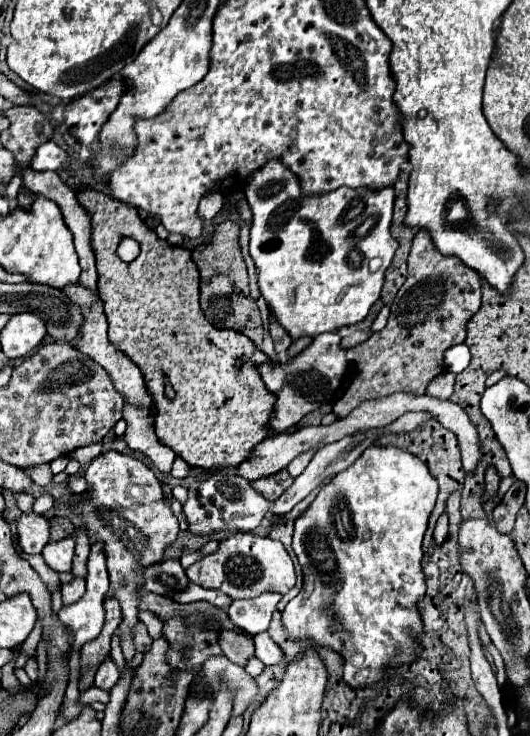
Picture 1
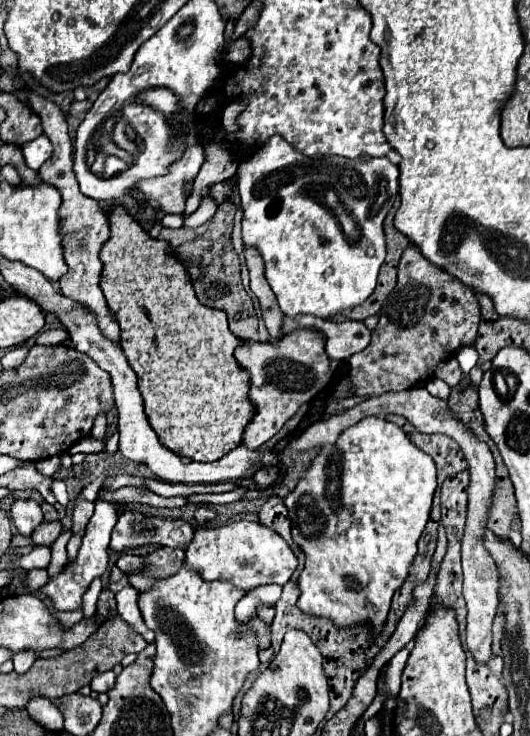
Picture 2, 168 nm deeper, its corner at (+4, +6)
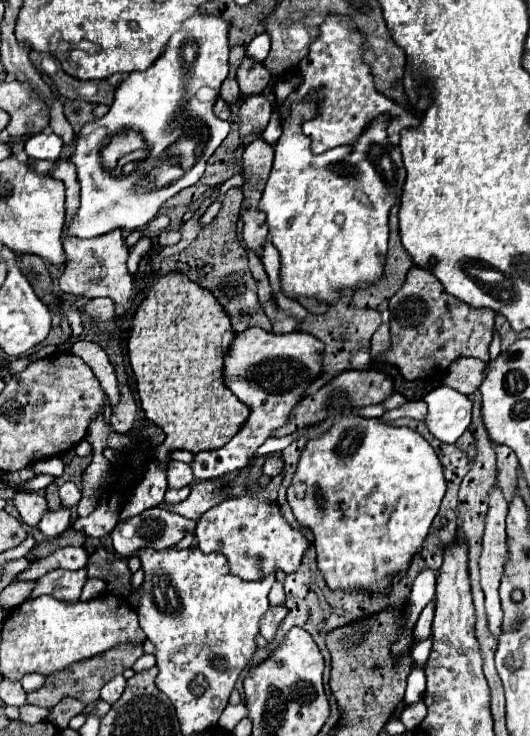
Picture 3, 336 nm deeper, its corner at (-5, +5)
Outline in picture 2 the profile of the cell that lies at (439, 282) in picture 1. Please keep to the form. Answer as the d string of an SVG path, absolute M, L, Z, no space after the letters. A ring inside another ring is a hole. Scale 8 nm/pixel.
M409 245L399 261L395 291L383 303L379 311L379 325L371 331L371 343L361 353L355 353L347 359L351 367L351 397L373 397L385 391L403 391L419 381L433 377L437 365L451 357L455 349L471 345L477 335L477 325L479 303L475 291L467 289L467 285L463 285L461 281L455 281L455 277L449 277L449 273L443 273L443 269L431 265L419 253L419 249L415 249L415 245Z

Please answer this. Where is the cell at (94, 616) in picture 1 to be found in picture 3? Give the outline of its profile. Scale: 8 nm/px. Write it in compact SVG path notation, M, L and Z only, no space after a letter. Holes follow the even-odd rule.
M86 568L82 570L52 570L48 574L44 574L42 578L38 578L30 598L36 598L36 596L42 596L42 594L48 594L52 598L58 598L58 600L78 600L80 598L80 592L82 592L82 586L86 584Z

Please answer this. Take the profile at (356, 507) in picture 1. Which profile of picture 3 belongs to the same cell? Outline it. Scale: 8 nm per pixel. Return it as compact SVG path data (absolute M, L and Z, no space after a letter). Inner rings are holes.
M342 412L328 432L308 440L304 446L288 488L288 502L298 522L314 532L318 568L330 590L366 588L370 592L386 592L392 576L408 570L412 556L420 550L444 494L442 466L432 446L418 432L388 426L378 418Z

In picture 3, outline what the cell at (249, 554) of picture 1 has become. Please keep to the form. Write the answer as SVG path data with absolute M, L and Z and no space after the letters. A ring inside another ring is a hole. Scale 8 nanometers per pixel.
M246 492L210 508L196 526L198 548L202 552L222 552L228 558L230 572L246 580L262 580L278 568L286 574L298 570L308 548L306 536L292 528L280 514L280 508L266 492Z

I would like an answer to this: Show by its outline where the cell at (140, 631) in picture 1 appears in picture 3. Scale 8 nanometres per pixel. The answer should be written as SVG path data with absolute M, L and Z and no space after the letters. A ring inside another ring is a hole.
M120 644L120 646L116 646L112 650L106 650L104 654L98 654L94 658L90 658L90 660L76 662L74 666L68 666L66 670L60 670L56 674L46 676L46 684L38 692L28 692L28 704L42 706L42 708L52 708L62 698L70 696L70 698L76 698L76 700L80 700L80 702L84 702L88 706L88 704L92 704L92 702L96 702L100 698L100 690L108 680L112 680L114 676L122 674L126 668L132 668L132 664L142 654L144 654L144 650L138 644Z

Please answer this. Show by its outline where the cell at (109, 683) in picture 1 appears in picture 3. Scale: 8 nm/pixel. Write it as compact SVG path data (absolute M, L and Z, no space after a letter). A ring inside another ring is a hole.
M116 676L116 678L112 678L104 688L102 688L102 694L100 694L100 698L104 700L104 702L108 702L108 704L114 704L120 696L122 696L122 692L124 692L124 686L126 686L126 680L124 680L124 676Z

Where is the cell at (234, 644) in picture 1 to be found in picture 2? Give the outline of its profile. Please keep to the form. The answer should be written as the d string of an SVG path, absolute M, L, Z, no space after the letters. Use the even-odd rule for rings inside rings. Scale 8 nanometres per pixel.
M259 617L253 619L253 621L249 621L247 629L255 631L257 641L259 641L259 649L267 649L267 647L271 647L271 631L269 631L269 627L267 627Z

